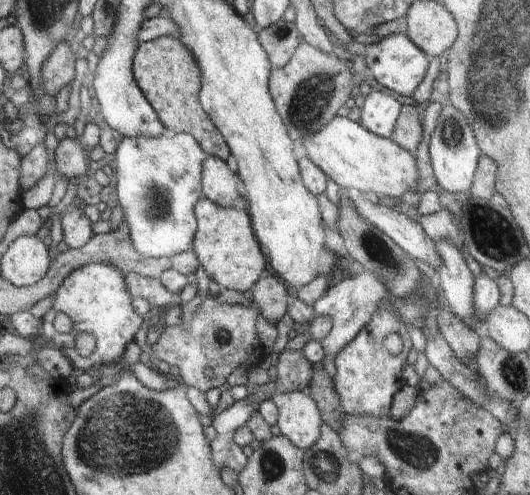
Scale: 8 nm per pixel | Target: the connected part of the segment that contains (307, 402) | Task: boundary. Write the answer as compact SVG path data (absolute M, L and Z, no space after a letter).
M301 390L277 392L270 397L278 409L278 427L296 446L306 450L320 439L323 433L321 419L315 400Z

